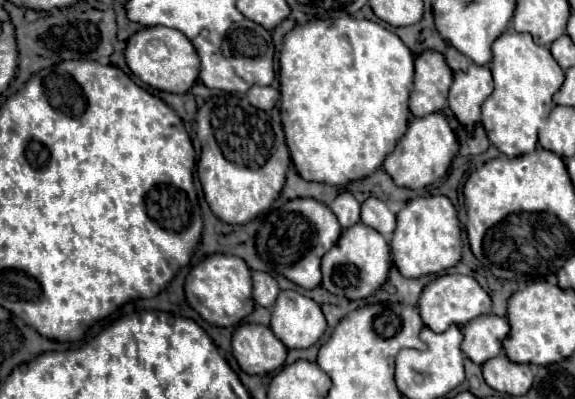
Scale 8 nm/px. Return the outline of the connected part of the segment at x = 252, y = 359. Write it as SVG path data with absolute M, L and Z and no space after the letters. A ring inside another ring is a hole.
M241 324L233 334L231 352L247 374L269 374L281 368L287 358L287 348L281 340L261 324Z

